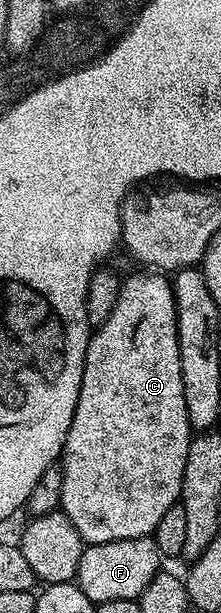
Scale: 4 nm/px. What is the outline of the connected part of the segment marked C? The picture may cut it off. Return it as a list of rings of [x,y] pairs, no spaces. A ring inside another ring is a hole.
[[[138,270],[135,276],[121,281],[114,308],[103,324],[93,329],[88,350],[84,358],[84,374],[80,382],[80,394],[76,398],[76,414],[72,418],[72,426],[68,430],[68,438],[62,447],[60,467],[62,470],[62,502],[60,511],[76,526],[83,545],[103,544],[104,542],[120,542],[128,538],[144,538],[153,536],[156,526],[160,526],[160,518],[174,504],[179,503],[184,478],[184,462],[188,462],[188,446],[192,439],[192,429],[188,422],[188,406],[184,406],[184,382],[180,374],[180,346],[176,334],[176,302],[174,286],[165,275],[155,274],[150,270]]]

